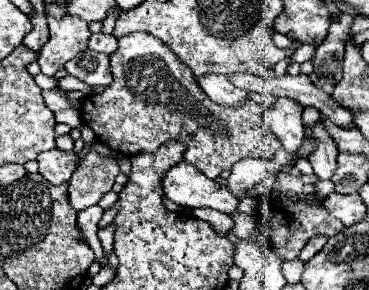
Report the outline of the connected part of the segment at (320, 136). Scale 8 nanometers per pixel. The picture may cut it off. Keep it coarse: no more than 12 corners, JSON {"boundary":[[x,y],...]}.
{"boundary":[[321,120],[305,130],[315,140],[309,156],[317,178],[331,178],[339,148]]}

